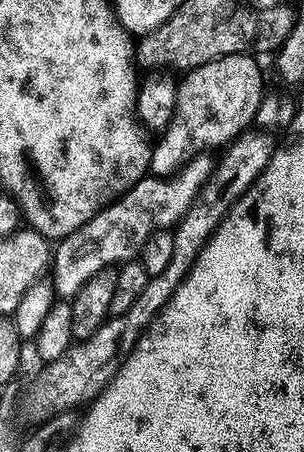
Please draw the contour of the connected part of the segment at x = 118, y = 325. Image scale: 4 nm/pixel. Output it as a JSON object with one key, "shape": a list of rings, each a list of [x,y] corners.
{"shape":[[[255,126],[246,132],[239,133],[230,144],[226,145],[222,153],[224,156],[212,167],[210,176],[199,189],[199,195],[196,196],[190,210],[179,219],[178,224],[174,225],[173,258],[169,258],[169,266],[165,266],[161,274],[148,279],[145,290],[141,290],[137,302],[129,306],[124,316],[111,316],[104,320],[102,326],[91,336],[76,339],[59,358],[46,361],[42,365],[43,373],[32,382],[31,389],[27,392],[29,419],[35,420],[34,422],[43,422],[60,413],[75,410],[83,399],[86,401],[92,395],[93,389],[100,383],[99,375],[103,371],[106,373],[120,359],[124,350],[130,350],[135,345],[140,332],[167,304],[167,299],[173,290],[191,271],[191,263],[197,258],[199,251],[206,246],[208,238],[215,233],[216,226],[225,219],[231,205],[239,199],[240,194],[250,184],[255,183],[258,176],[265,170],[269,158],[277,147],[277,140],[274,140],[270,134],[270,131]]]}

